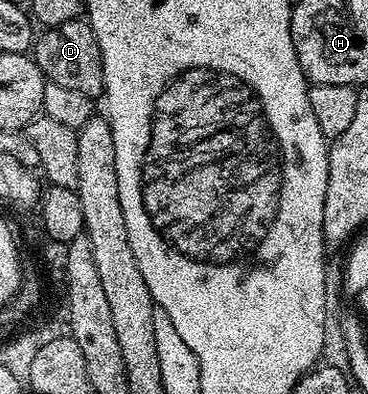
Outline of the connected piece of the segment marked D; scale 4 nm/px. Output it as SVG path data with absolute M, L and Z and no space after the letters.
M79 17L64 21L64 25L45 28L33 44L32 58L51 83L77 89L93 100L97 100L106 90L100 45L85 18Z

